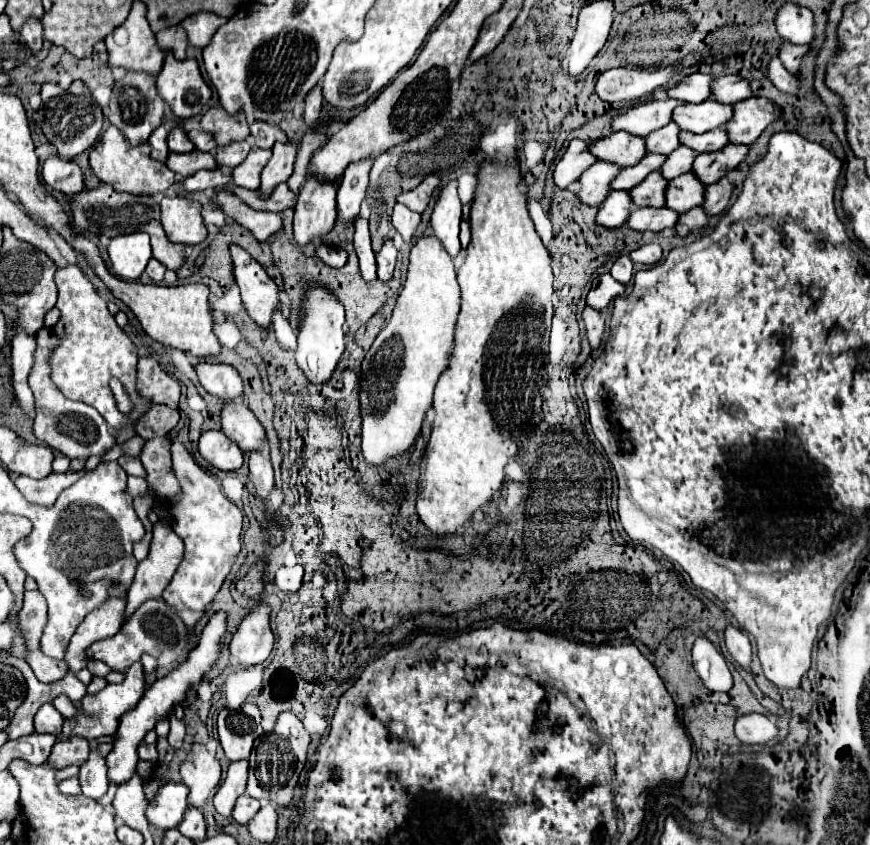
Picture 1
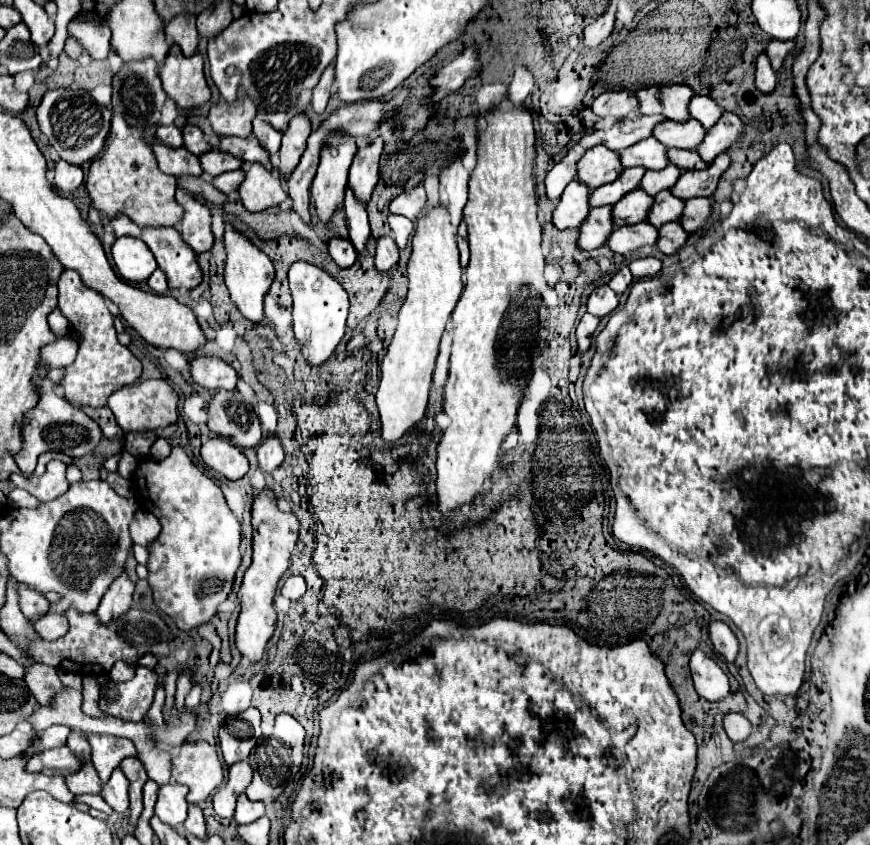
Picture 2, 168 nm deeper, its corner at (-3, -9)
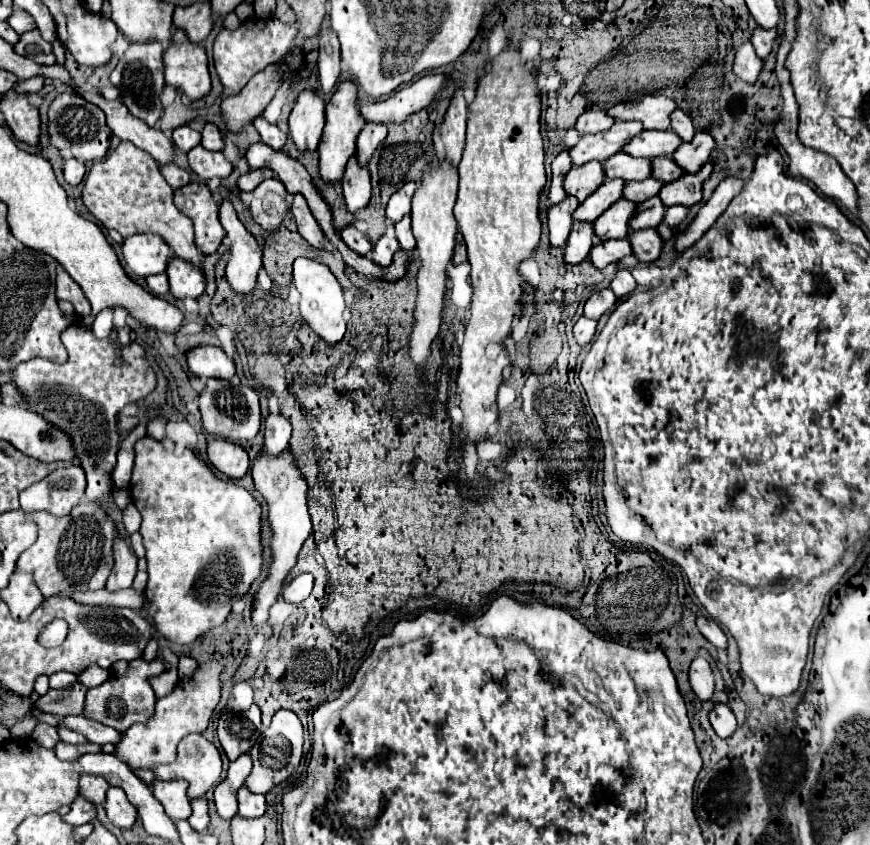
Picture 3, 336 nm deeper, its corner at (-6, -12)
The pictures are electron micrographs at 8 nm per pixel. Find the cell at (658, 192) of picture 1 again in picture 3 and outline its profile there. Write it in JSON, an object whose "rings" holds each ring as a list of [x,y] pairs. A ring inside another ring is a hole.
{"rings":[[[623,198],[617,200],[607,212],[603,212],[593,224],[595,224],[595,232],[599,240],[609,240],[609,238],[627,238],[631,228],[629,228],[629,220],[635,214],[637,204]]]}

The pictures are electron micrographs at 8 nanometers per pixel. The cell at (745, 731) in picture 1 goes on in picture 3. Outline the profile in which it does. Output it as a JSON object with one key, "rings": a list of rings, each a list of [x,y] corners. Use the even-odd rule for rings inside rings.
{"rings":[[[717,704],[713,708],[713,712],[709,714],[709,720],[711,720],[711,726],[713,730],[717,732],[717,736],[721,738],[729,738],[735,734],[737,730],[737,718],[733,714],[733,710],[725,704]]]}

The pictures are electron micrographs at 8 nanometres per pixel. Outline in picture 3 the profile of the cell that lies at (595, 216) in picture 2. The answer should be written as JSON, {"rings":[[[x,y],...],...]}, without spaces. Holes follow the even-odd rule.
{"rings":[[[575,220],[571,236],[569,236],[567,246],[565,246],[565,262],[569,262],[569,264],[583,262],[593,248],[593,240],[595,240],[593,224]]]}

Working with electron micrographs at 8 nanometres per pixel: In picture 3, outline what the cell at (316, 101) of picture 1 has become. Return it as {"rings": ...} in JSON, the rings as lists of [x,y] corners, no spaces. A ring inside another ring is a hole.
{"rings":[[[323,30],[321,40],[319,40],[319,60],[317,60],[317,70],[319,70],[319,82],[321,82],[321,92],[329,94],[335,84],[339,82],[341,76],[341,58],[339,58],[339,40],[333,34],[333,30]]]}

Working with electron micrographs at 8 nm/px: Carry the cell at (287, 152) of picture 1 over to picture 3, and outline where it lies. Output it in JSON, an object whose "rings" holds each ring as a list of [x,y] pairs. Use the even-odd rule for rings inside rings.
{"rings":[[[307,90],[297,98],[289,116],[289,136],[299,152],[315,152],[325,124],[325,100]]]}

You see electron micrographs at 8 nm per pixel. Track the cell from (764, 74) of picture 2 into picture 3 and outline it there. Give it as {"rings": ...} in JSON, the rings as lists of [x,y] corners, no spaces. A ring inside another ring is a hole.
{"rings":[[[745,42],[745,44],[737,50],[737,56],[735,56],[735,58],[737,58],[737,60],[735,60],[735,64],[733,64],[733,72],[735,72],[741,80],[745,80],[745,82],[749,82],[749,84],[757,82],[759,76],[761,76],[761,72],[763,72],[763,60],[755,54],[753,44],[751,44],[751,42]]]}

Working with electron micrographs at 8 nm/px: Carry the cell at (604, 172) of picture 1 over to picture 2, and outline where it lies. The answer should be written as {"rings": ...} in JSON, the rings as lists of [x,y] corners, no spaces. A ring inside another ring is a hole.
{"rings":[[[572,181],[564,189],[560,203],[552,213],[552,223],[556,225],[556,229],[564,231],[564,229],[572,229],[572,227],[582,225],[582,221],[586,219],[586,215],[590,211],[588,193],[590,193],[590,189],[578,181]]]}

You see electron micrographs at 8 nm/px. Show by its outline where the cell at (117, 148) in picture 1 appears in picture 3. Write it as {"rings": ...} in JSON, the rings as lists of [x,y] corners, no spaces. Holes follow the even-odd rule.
{"rings":[[[121,142],[109,156],[91,166],[83,188],[83,204],[105,228],[115,228],[123,238],[131,234],[157,234],[175,254],[199,266],[191,220],[173,204],[173,190],[157,162],[131,142]]]}

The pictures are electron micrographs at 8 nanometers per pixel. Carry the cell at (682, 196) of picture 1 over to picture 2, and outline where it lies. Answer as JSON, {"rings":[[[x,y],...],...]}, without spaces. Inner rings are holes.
{"rings":[[[664,191],[664,193],[658,193],[654,197],[654,205],[648,213],[648,223],[660,227],[668,221],[678,221],[680,215],[682,215],[682,209],[684,209],[684,201],[674,197],[670,191]]]}

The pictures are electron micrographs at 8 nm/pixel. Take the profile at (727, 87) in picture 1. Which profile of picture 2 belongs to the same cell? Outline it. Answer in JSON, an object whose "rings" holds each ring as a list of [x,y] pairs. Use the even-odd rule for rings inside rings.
{"rings":[[[692,97],[692,101],[688,103],[688,113],[692,119],[700,121],[700,125],[704,125],[704,129],[710,129],[712,125],[716,125],[716,121],[722,115],[720,107],[710,97]]]}

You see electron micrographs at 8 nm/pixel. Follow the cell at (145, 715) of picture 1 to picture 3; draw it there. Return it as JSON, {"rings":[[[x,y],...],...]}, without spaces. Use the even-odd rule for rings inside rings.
{"rings":[[[111,786],[111,788],[107,790],[105,810],[107,810],[109,820],[111,820],[115,826],[119,826],[119,828],[129,828],[129,826],[133,826],[135,816],[137,816],[135,806],[129,804],[125,792],[123,792],[121,788],[115,788],[115,786]]]}

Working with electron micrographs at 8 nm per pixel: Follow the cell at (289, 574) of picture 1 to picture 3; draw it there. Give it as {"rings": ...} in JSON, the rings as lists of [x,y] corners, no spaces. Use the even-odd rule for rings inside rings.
{"rings":[[[299,574],[283,588],[283,598],[285,598],[285,602],[299,604],[311,594],[311,588],[313,588],[313,576],[311,574]]]}

